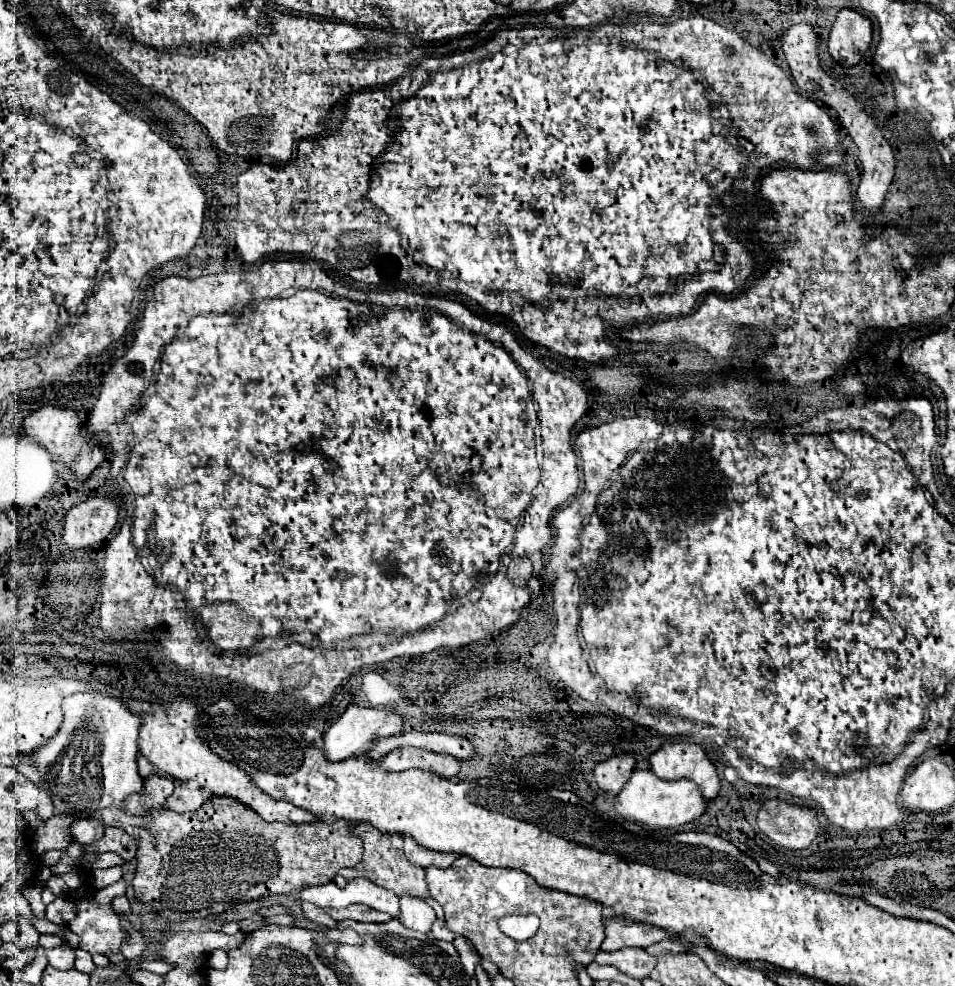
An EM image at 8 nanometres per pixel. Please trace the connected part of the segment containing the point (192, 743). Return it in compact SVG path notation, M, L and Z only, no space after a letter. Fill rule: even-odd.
M181 699L173 703L133 703L131 709L141 715L141 731L139 731L139 753L145 755L159 773L171 775L173 779L189 781L197 779L201 787L209 789L213 795L231 795L239 799L241 803L249 805L253 811L257 811L265 821L281 821L281 823L313 823L317 821L315 815L309 815L309 811L301 811L299 807L293 807L287 801L273 799L267 793L263 793L251 779L245 775L245 771L233 767L233 763L225 763L223 759L217 759L213 751L201 741L199 737L199 725L197 725L197 713L193 703Z

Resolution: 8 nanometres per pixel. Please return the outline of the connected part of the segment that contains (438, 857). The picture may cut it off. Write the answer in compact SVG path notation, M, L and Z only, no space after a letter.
M409 835L403 837L405 839L405 855L411 863L415 865L421 865L421 867L429 867L429 865L435 865L435 867L441 867L441 869L447 869L453 865L453 861L459 857L457 853L441 853L441 851L431 851L427 847L421 847L415 839L411 839Z

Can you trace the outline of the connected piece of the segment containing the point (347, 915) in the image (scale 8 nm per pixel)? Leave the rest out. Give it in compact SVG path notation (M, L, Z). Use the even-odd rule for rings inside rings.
M353 905L353 907L345 907L345 909L329 909L327 911L333 919L343 921L343 919L353 919L353 921L371 921L371 923L383 923L389 921L389 915L373 911L371 907L361 907L361 905Z

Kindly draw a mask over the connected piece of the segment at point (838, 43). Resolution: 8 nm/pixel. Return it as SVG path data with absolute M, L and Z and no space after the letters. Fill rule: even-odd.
M843 9L829 35L829 53L843 67L857 65L873 39L873 23L869 17Z

